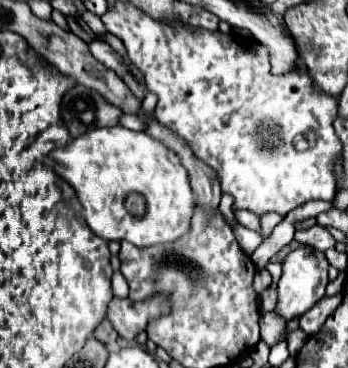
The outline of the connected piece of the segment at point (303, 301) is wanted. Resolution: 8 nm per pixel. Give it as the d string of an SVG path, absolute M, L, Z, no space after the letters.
M304 246L294 252L290 252L284 260L282 278L278 282L278 306L276 312L280 312L286 320L292 320L296 316L302 316L306 310L310 310L320 298L324 298L324 290L328 284L328 260L324 252Z

